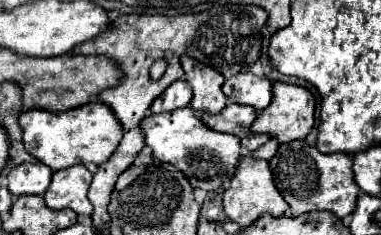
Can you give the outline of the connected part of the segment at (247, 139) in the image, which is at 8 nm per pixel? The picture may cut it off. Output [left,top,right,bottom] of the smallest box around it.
[201,103,271,151]

